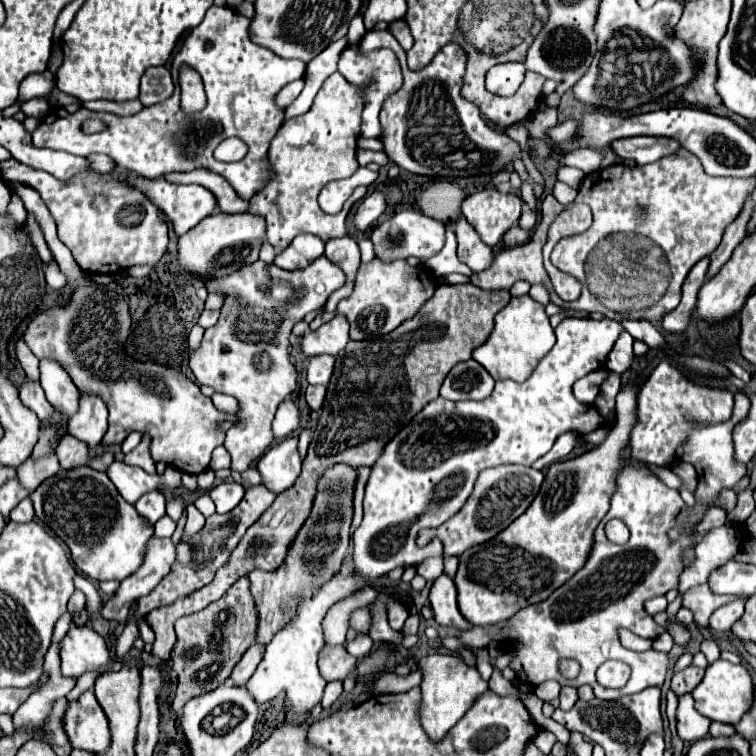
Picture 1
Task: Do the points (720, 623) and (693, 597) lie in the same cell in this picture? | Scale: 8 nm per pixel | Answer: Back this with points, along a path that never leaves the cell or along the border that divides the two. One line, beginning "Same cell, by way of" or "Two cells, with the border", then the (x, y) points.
Two cells, with the border (707, 629), (711, 614), (718, 607), (724, 606), (726, 603), (732, 602), (735, 598)

